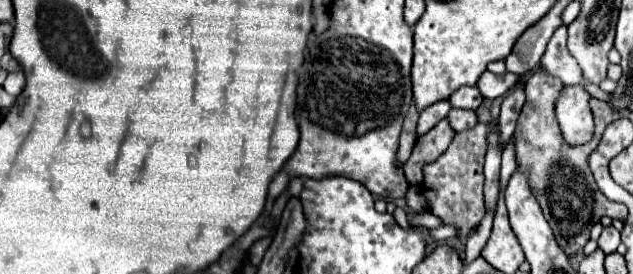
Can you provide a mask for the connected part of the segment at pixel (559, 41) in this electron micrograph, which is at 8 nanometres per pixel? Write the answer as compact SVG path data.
M561 25L553 33L547 51L541 59L541 69L547 69L551 75L559 77L565 85L581 83L581 69L567 51L567 25Z

